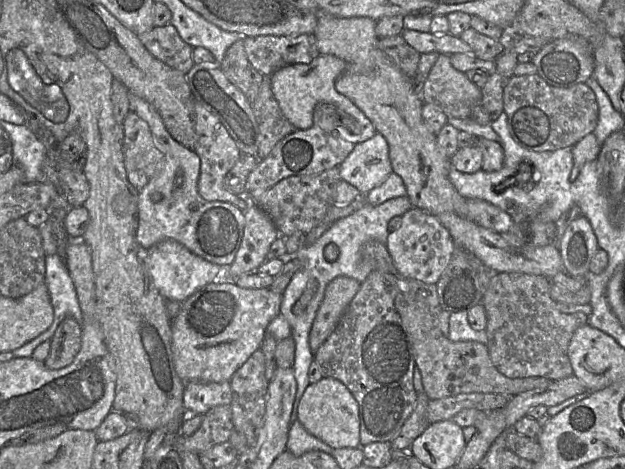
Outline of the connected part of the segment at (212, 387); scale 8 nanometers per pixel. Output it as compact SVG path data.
M228 381L222 383L186 382L183 402L187 415L203 415L213 407L231 405L231 384Z

